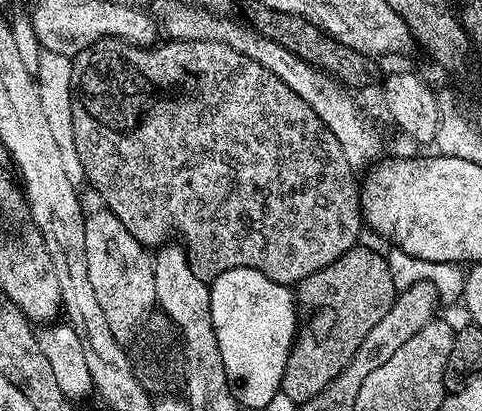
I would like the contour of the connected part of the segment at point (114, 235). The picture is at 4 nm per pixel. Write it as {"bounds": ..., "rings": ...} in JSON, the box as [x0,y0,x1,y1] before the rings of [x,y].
{"bounds":[84,210,156,345],"rings":[[[89,210],[84,221],[86,273],[90,273],[90,286],[94,289],[94,297],[98,297],[98,305],[102,305],[102,313],[106,313],[110,333],[114,333],[120,343],[128,345],[135,337],[136,330],[138,335],[156,303],[154,259],[149,248],[143,247],[132,237],[126,225],[122,225],[112,211],[99,210]]]}

